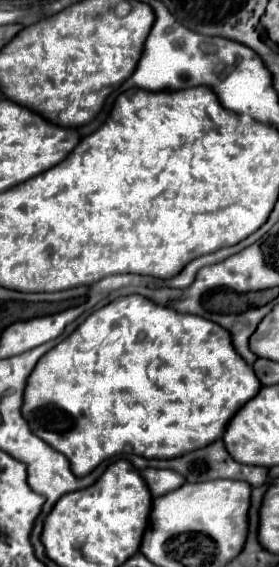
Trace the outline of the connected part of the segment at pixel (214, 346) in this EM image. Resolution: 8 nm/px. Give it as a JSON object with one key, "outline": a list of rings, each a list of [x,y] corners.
{"outline":[[[128,295],[128,297],[120,297],[114,303],[94,311],[72,335],[68,335],[64,341],[60,341],[54,349],[50,349],[38,361],[36,369],[32,371],[32,375],[28,377],[28,383],[26,383],[22,415],[30,423],[32,433],[38,435],[40,439],[44,439],[48,445],[54,445],[54,449],[60,451],[62,455],[66,455],[70,465],[72,465],[74,475],[84,477],[84,475],[92,473],[102,461],[106,461],[110,457],[116,457],[116,455],[134,453],[134,455],[140,455],[140,457],[146,457],[146,459],[170,459],[170,457],[180,457],[182,453],[190,453],[194,449],[202,449],[202,447],[222,439],[224,433],[226,433],[228,421],[250,399],[254,399],[258,395],[260,387],[262,385],[260,385],[254,369],[242,357],[238,357],[238,353],[234,353],[230,333],[226,333],[226,329],[222,329],[218,323],[210,323],[204,317],[184,315],[184,313],[178,313],[170,307],[156,305],[142,295]]]}

